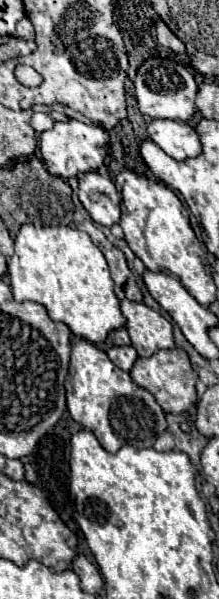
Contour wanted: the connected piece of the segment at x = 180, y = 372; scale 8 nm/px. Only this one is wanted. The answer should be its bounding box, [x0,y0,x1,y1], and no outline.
[131,348,199,414]

